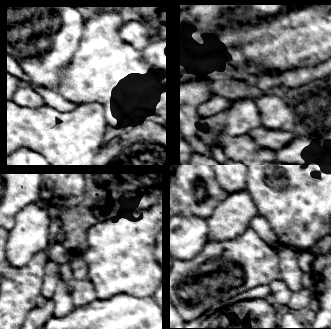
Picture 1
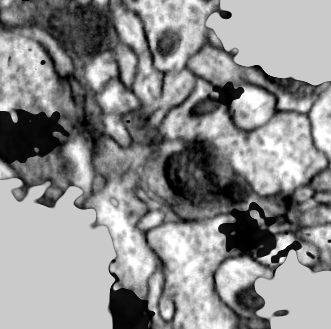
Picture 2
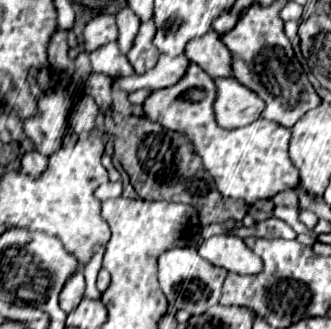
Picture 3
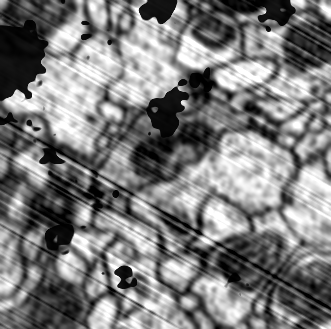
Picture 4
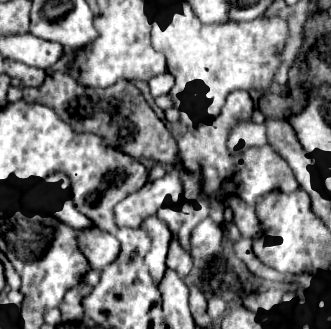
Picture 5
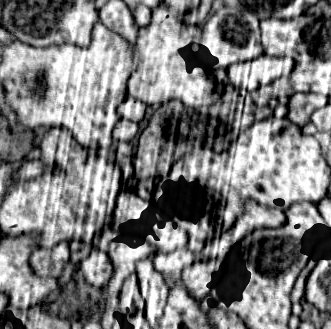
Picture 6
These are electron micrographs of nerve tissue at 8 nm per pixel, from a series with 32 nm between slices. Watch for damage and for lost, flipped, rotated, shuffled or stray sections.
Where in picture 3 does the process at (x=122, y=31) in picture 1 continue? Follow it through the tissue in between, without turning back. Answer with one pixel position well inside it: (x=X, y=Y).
(x=32, y=163)

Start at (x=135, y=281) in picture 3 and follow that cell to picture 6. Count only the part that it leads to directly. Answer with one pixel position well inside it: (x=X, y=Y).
(x=166, y=70)

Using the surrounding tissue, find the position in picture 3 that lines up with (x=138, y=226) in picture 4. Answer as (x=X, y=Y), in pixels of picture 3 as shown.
(x=155, y=84)

